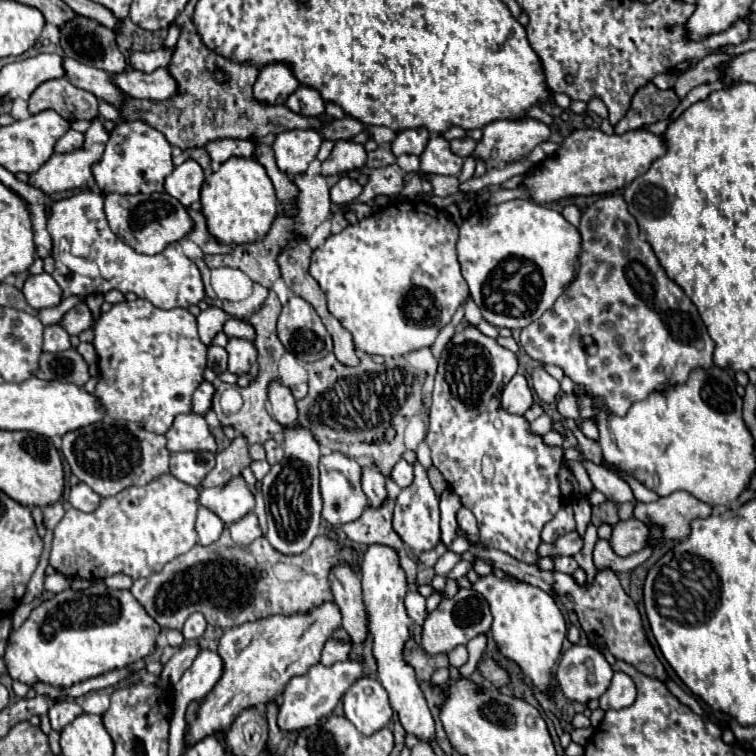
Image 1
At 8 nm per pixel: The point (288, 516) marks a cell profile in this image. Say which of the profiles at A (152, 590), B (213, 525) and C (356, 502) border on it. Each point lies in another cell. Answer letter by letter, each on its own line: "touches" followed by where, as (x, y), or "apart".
A: touches (284, 553)
B: apart
C: touches (320, 489)

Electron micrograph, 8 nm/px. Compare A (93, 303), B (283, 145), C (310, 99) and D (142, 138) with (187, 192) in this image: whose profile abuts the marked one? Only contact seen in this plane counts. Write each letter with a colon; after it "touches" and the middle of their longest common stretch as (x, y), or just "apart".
A: apart
B: apart
C: apart
D: touches (166, 177)

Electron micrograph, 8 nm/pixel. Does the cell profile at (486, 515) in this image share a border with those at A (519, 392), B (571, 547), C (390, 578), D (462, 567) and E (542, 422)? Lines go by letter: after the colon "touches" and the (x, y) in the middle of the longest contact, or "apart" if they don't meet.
A: touches (502, 403)
B: touches (537, 549)
C: apart
D: apart
E: touches (533, 431)

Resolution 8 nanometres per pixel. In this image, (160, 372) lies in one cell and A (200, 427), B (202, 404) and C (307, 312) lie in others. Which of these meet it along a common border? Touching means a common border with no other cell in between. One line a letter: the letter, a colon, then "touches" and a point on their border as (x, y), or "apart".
A: touches (174, 421)
B: touches (193, 394)
C: apart

